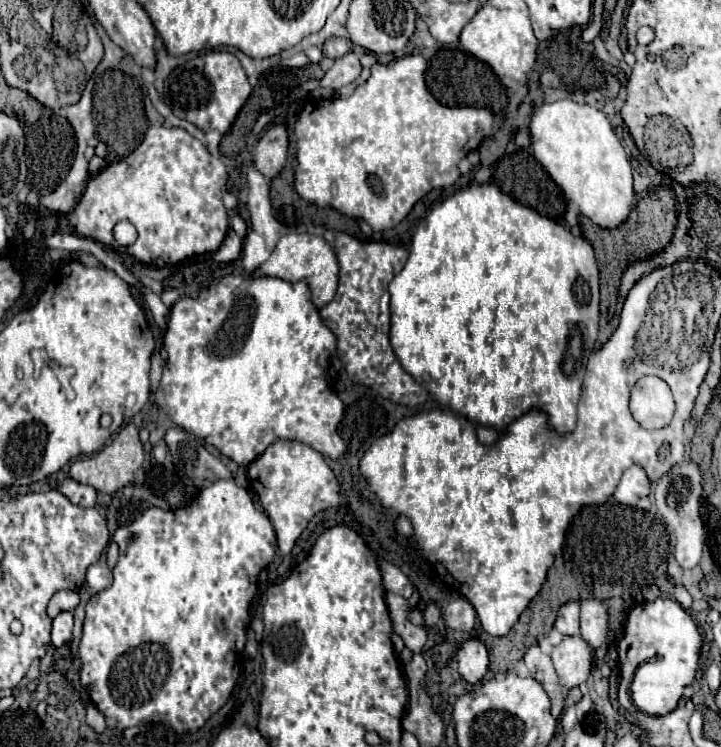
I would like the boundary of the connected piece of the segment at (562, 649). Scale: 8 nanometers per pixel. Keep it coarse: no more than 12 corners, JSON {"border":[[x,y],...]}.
{"border":[[565,637],[551,653],[559,685],[587,681],[593,647]]}

